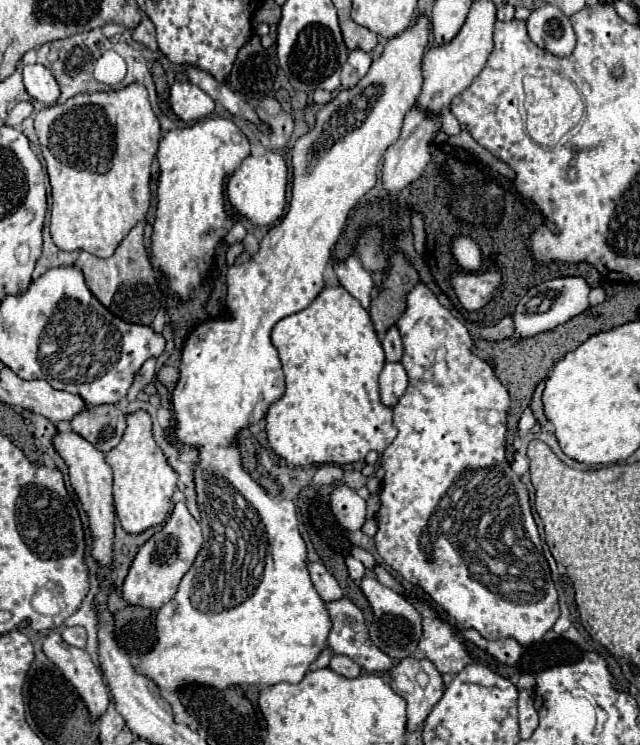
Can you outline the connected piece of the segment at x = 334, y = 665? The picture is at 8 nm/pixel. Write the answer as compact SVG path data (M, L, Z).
M332 656L332 660L330 660L330 670L334 670L334 672L338 672L340 676L346 676L346 678L350 678L350 680L354 680L354 678L358 678L360 674L362 674L362 670L360 670L360 666L358 664L354 664L348 656Z

